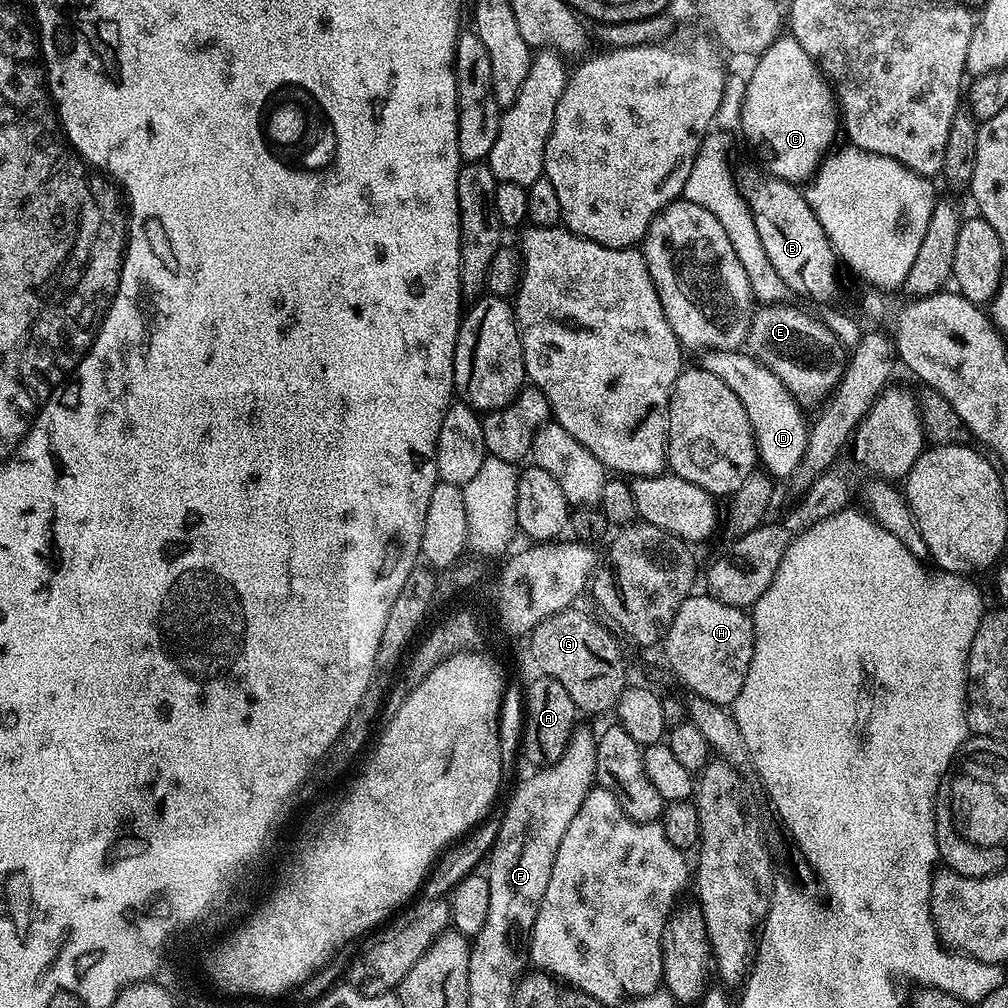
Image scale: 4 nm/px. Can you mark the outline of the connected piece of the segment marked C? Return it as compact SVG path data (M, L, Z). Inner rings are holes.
M780 34L773 44L759 55L755 64L756 69L748 76L748 89L743 114L740 115L739 131L744 131L749 146L756 148L757 154L760 155L759 163L769 172L783 180L805 181L819 167L829 149L837 143L836 131L839 133L842 128L838 101L833 89L816 61L810 58L810 54L806 54L806 50L802 50L802 46L798 46L798 42L790 34Z

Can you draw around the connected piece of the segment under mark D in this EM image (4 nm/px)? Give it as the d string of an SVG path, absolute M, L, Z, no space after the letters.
M744 350L710 352L701 355L698 364L710 374L722 378L722 382L726 382L726 386L738 394L738 402L742 402L750 418L756 439L756 455L763 471L773 478L795 477L803 455L806 454L810 424L807 419L804 421L801 401L792 396L790 390L786 390L782 378L778 378L778 374L771 372L755 356Z

